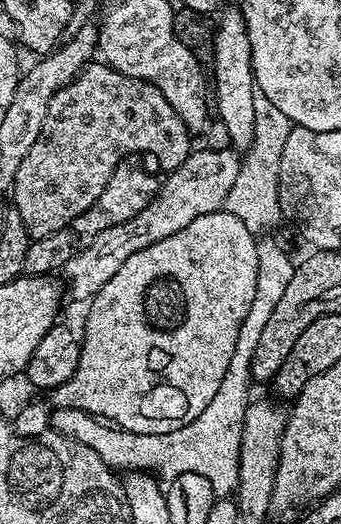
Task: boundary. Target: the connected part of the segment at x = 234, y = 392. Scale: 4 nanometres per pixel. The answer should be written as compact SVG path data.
M270 240L267 246L261 248L262 257L258 259L256 272L256 296L252 296L252 308L248 308L248 316L244 316L244 324L240 324L240 336L236 336L236 348L232 351L232 360L228 360L228 372L224 372L224 380L220 380L216 396L208 400L208 408L204 408L204 412L200 412L196 420L169 430L167 434L133 434L99 424L80 410L62 406L51 413L49 429L55 434L67 434L77 441L84 438L84 444L96 451L111 468L130 466L126 468L133 468L138 472L159 470L162 474L170 474L169 476L195 474L204 476L204 480L212 484L215 496L233 495L237 491L240 476L244 416L252 401L252 395L249 394L250 386L252 387L252 356L256 352L256 344L260 344L264 324L268 324L272 312L276 312L276 304L284 297L296 269L295 263L286 259L286 254L278 247L277 241Z

